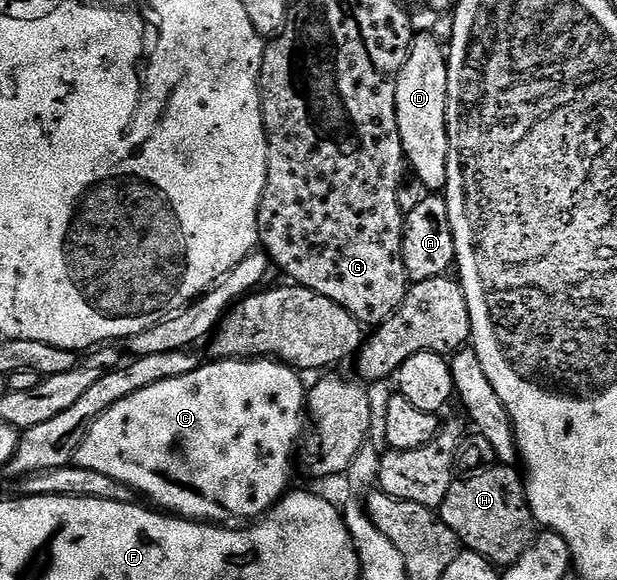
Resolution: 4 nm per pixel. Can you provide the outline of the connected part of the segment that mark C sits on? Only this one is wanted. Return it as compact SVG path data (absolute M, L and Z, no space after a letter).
M229 358L226 360L211 360L201 364L189 376L177 376L173 380L161 380L161 384L153 384L153 388L141 388L141 392L133 392L133 396L125 396L109 412L105 412L89 428L85 440L77 448L73 459L74 465L89 468L93 472L102 472L104 476L113 476L113 480L121 480L136 495L148 498L146 501L152 507L172 515L189 518L193 522L206 522L208 524L231 524L234 518L239 520L258 520L267 513L271 507L278 504L279 499L288 493L291 482L291 457L296 457L297 447L305 434L305 386L298 373L283 362L269 358L253 358L240 360Z

